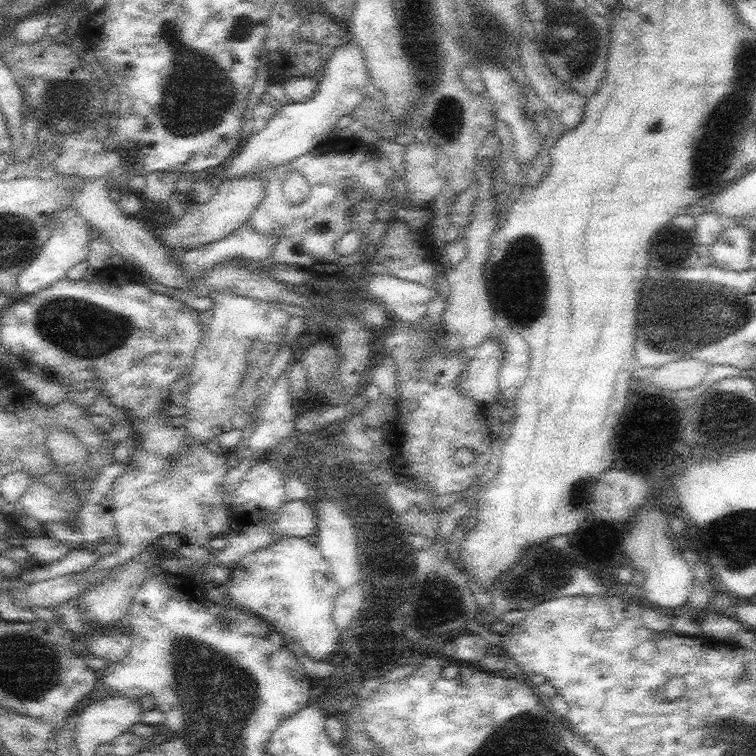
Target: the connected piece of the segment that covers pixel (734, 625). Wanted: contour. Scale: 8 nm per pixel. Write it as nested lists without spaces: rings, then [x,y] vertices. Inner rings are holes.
[[[705,612],[697,616],[701,634],[707,638],[713,638],[717,642],[727,640],[727,642],[741,642],[741,634],[747,632],[747,628],[735,620],[731,614],[721,614],[721,612]]]

